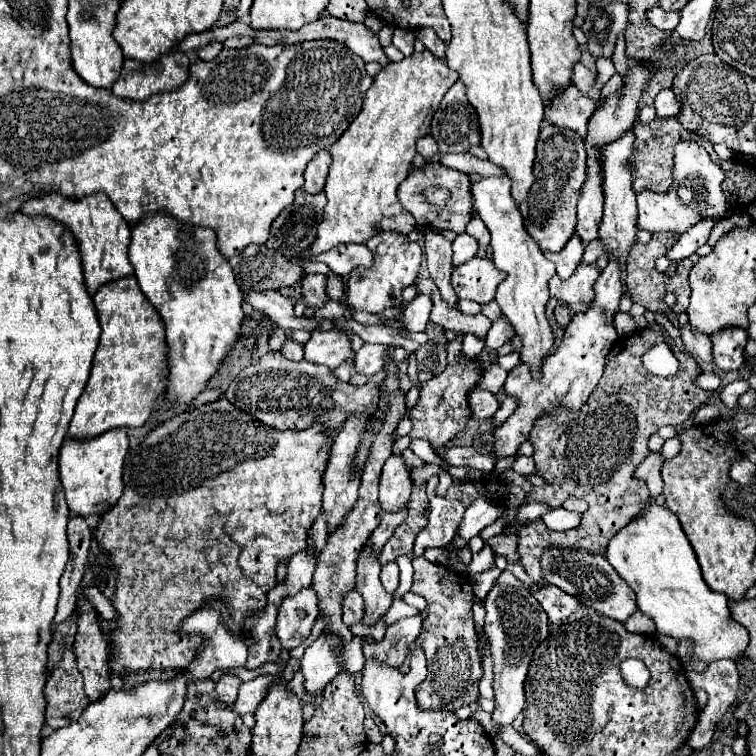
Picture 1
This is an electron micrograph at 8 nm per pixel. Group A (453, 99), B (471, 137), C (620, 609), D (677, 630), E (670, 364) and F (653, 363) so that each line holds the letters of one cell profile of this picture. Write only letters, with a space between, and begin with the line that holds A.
A B
C
D
E F

